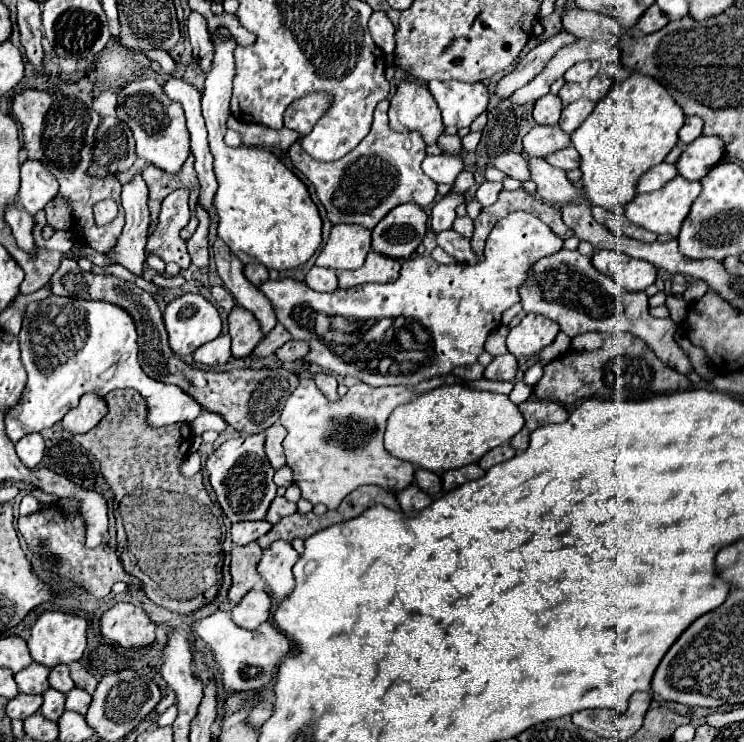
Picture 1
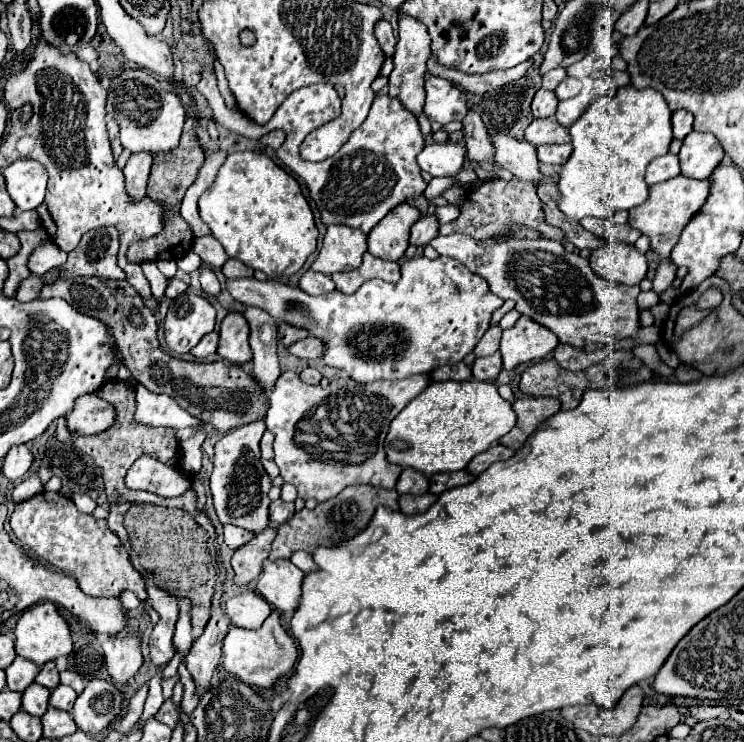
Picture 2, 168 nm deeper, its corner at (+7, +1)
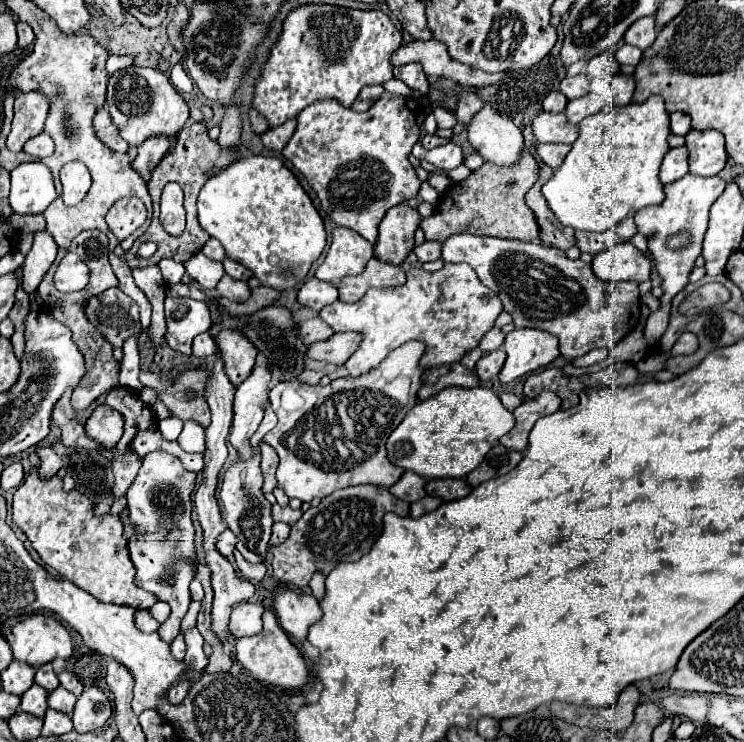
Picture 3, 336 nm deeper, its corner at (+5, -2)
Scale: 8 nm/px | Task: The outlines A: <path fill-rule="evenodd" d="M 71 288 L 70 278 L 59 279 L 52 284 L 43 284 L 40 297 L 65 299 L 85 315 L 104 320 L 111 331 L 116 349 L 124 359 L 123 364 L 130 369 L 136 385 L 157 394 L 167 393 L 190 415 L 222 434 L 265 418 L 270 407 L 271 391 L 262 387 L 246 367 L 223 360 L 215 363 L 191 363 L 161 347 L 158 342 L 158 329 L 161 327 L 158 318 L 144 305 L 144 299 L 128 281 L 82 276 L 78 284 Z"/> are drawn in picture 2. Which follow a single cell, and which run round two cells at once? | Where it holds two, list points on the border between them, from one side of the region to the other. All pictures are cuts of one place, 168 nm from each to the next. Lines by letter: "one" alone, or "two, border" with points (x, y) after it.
A: one

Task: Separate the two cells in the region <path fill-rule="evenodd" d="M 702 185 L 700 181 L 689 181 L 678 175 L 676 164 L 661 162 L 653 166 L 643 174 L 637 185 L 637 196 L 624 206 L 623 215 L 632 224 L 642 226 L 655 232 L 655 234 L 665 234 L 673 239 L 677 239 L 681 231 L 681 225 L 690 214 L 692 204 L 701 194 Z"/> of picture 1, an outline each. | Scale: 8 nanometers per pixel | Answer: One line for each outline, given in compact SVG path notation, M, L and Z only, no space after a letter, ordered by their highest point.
M661 162L656 166L653 166L643 174L641 179L638 182L636 192L637 193L651 193L653 191L657 191L669 180L678 176L678 170L676 168L676 164L670 164L667 162Z
M678 175L669 180L663 188L651 193L637 193L636 198L624 206L623 215L632 224L642 226L655 232L655 234L665 234L673 239L677 239L681 231L681 225L690 214L692 204L701 194L702 185L700 181L689 181L683 176Z

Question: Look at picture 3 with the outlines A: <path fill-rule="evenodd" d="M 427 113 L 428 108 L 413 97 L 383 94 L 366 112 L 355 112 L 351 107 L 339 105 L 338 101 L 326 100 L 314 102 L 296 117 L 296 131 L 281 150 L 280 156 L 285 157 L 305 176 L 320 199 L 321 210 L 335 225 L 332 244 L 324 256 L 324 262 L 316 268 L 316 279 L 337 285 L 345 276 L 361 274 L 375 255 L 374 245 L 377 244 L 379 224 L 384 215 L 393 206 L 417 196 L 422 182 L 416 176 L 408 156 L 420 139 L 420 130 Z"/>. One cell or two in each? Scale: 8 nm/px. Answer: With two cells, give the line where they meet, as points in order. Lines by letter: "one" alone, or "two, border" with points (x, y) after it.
A: two, border (335, 227), (342, 226), (356, 231), (373, 245)

